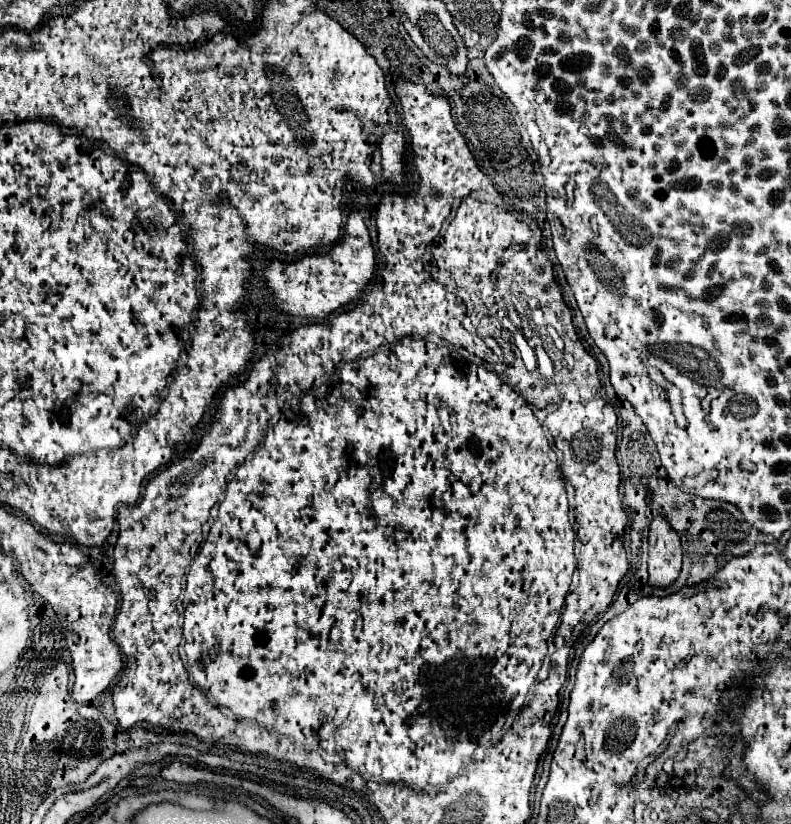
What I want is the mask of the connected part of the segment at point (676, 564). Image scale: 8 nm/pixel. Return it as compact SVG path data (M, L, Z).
M656 515L650 523L650 547L648 547L648 583L666 587L670 585L682 565L680 537L670 529L670 521L664 515Z

